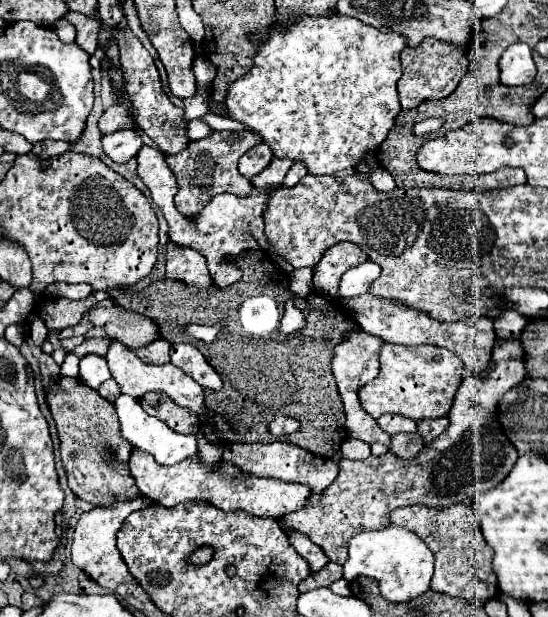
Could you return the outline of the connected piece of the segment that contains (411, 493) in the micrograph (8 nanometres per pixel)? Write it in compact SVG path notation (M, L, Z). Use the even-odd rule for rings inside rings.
M522 342L495 344L486 378L464 378L448 414L450 424L434 442L424 446L412 460L396 460L390 452L384 456L368 456L366 460L346 460L336 452L340 462L338 478L320 494L312 492L304 508L280 518L280 528L306 534L332 562L344 564L348 560L348 538L364 530L386 528L394 508L414 504L444 508L458 502L472 502L472 494L478 492L478 482L480 492L490 490L506 478L518 458L508 438L498 434L496 402L522 378L526 378ZM476 400L484 400L484 408Z

